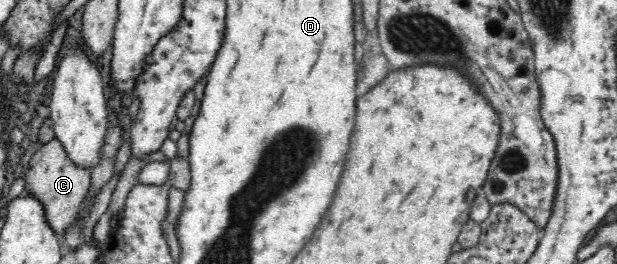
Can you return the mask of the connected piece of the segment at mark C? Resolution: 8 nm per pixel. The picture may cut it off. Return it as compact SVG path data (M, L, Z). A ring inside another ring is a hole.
M55 137L50 143L42 144L33 154L23 177L25 193L38 198L38 202L45 209L45 219L56 237L65 237L67 229L77 222L83 211L84 199L91 189L91 171L70 162L67 151L63 151L63 146Z

